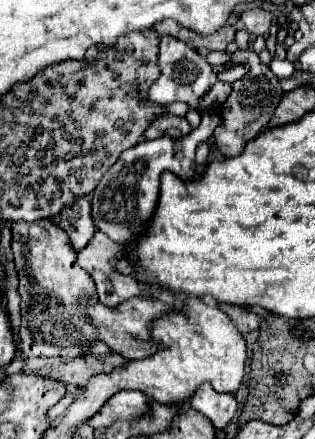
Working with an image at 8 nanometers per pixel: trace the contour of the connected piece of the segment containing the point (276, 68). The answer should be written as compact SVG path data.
M276 57L272 58L270 69L279 78L288 78L295 71L295 66L288 60L280 60Z

